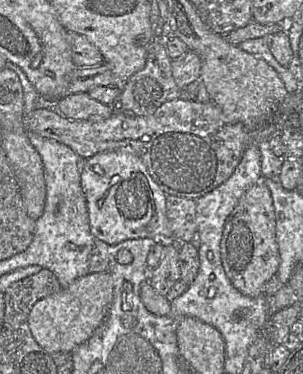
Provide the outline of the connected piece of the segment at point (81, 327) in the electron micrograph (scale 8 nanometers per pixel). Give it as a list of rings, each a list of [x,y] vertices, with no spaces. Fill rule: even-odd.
[[[109,272],[88,274],[58,293],[35,303],[28,316],[30,332],[37,344],[51,353],[71,353],[86,342],[105,320],[113,301]]]

